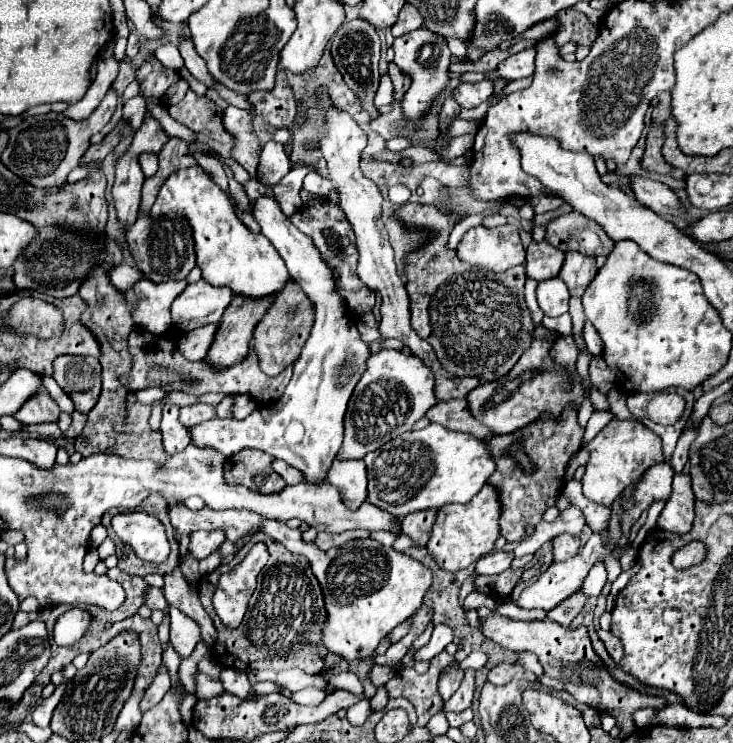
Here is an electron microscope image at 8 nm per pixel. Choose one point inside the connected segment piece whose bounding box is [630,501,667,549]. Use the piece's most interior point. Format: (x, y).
(653, 513)

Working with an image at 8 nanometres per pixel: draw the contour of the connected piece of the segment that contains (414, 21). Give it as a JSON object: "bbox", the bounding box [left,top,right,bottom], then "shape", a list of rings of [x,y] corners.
{"bbox":[391,3,423,37],"shape":[[[405,3],[403,9],[401,9],[401,13],[399,13],[397,23],[391,27],[391,35],[393,37],[401,37],[401,35],[405,35],[409,31],[419,29],[421,25],[423,25],[423,19],[421,19],[421,13],[417,11],[417,7]]]}

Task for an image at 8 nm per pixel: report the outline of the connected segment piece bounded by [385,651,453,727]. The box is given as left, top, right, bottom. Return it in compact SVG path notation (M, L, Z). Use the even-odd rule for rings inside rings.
M442 651L433 658L431 667L425 675L419 675L415 669L399 669L387 683L389 697L405 697L417 711L419 725L427 725L427 721L443 707L441 695L435 691L435 677L439 671L453 661L453 656Z

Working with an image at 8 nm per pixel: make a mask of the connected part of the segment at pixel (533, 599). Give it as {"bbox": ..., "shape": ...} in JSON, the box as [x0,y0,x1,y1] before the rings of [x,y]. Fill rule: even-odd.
{"bbox":[515,499,621,611],"shape":[[[619,499],[613,503],[611,509],[613,509],[613,515],[611,515],[611,523],[609,523],[609,531],[611,531],[611,543],[609,543],[609,547],[603,547],[601,535],[599,535],[599,533],[593,533],[591,539],[587,541],[587,545],[585,545],[573,559],[563,561],[563,563],[553,563],[545,573],[541,573],[531,585],[527,585],[527,587],[521,591],[519,599],[515,601],[521,609],[543,609],[543,611],[551,611],[553,607],[557,607],[563,599],[567,599],[569,595],[573,595],[573,593],[581,587],[581,583],[585,581],[585,577],[587,577],[589,569],[593,567],[593,563],[595,563],[595,561],[603,561],[605,551],[607,551],[607,549],[615,549],[617,539],[621,537],[621,529],[619,529],[619,513],[621,513]]]}

